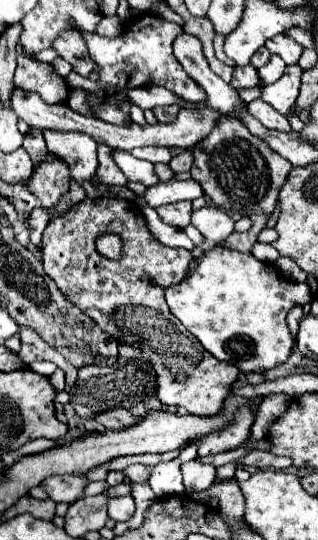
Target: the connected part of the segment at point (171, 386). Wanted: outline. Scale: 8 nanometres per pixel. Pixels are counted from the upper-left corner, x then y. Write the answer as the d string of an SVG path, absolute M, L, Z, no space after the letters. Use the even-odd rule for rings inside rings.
M100 196L98 200L82 200L74 204L64 214L52 216L50 224L44 230L42 242L42 262L44 272L58 284L62 294L76 304L86 316L90 316L108 338L114 338L120 344L130 344L132 348L138 348L152 364L156 376L158 376L158 394L156 398L162 404L186 408L190 414L196 416L214 416L222 410L224 400L232 394L232 386L238 380L240 370L234 364L226 364L220 360L214 360L190 332L186 332L186 326L170 314L170 308L164 300L164 292L168 286L178 284L188 274L188 266L192 264L194 256L186 248L168 248L156 242L146 226L142 210L130 202L130 200L118 200L118 198L106 198ZM104 232L114 232L124 238L124 254L122 260L106 260L96 252L96 238Z

